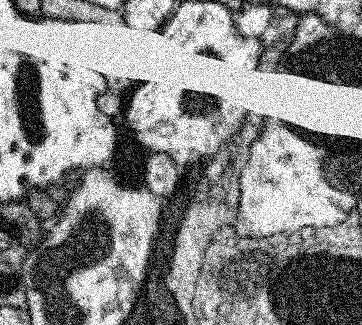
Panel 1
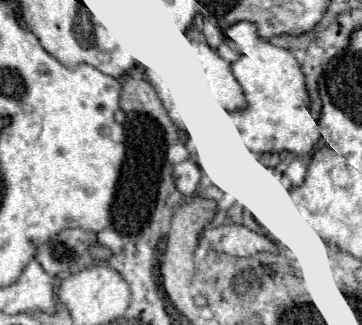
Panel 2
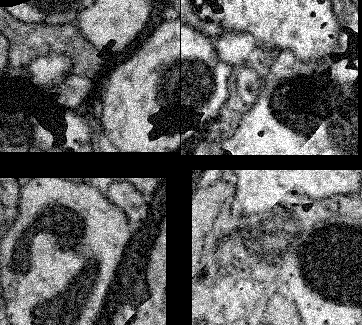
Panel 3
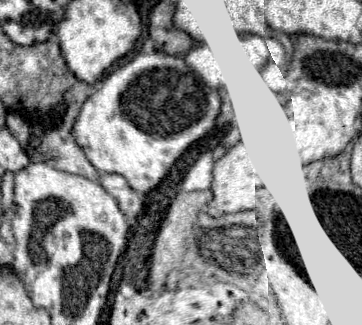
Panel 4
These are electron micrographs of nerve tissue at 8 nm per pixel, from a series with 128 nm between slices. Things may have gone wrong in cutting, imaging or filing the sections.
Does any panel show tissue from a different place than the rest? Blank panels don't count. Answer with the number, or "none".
none

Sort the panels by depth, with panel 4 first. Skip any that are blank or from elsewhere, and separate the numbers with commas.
4, 3, 1, 2

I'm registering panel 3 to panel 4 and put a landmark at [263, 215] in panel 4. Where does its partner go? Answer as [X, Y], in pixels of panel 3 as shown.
[306, 217]

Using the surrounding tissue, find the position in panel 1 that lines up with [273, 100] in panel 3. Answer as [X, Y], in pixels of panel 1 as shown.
[294, 69]

